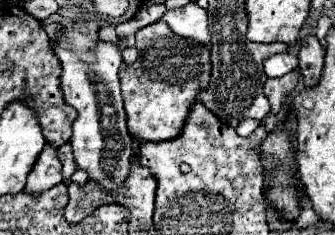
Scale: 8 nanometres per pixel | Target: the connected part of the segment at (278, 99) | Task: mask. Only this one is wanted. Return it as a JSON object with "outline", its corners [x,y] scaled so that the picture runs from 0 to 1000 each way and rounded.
{"outline":[[[863,306],[839,332],[803,332],[788,366],[788,400],[809,443],[809,485],[833,485],[845,460],[851,417],[875,391],[875,374],[887,366],[887,306]]]}

